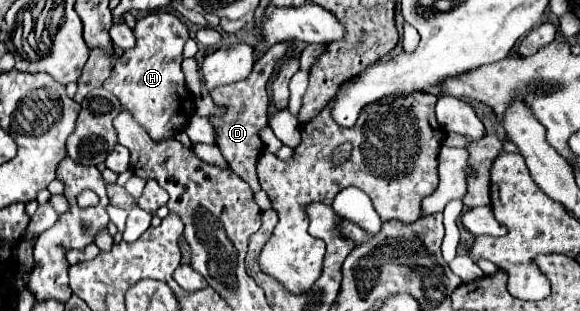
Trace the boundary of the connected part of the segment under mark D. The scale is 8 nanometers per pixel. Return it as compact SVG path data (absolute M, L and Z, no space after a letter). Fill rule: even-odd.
M257 36L257 44L255 44L255 52L263 52L261 58L255 62L255 68L253 72L241 80L241 82L235 82L235 84L225 84L225 86L219 86L211 92L211 98L217 102L217 104L225 104L227 106L227 114L223 118L211 118L213 120L213 126L215 126L215 132L217 132L217 146L221 148L225 160L229 162L231 170L241 176L253 192L259 192L259 178L257 178L257 172L255 172L255 164L259 160L259 154L263 150L263 142L261 142L261 136L259 132L267 126L267 120L269 120L269 104L271 104L271 96L267 92L267 84L269 84L269 78L271 74L275 72L275 66L277 62L285 60L287 56L291 56L293 52L293 44L291 40L285 40L285 42L279 42L279 44L273 44L269 46L267 50L263 50L263 36Z

